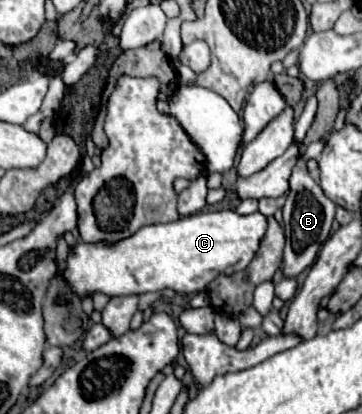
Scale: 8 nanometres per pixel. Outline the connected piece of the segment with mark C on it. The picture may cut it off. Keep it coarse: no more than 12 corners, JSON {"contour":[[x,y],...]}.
{"contour":[[195,213],[69,247],[79,299],[205,291],[243,271],[261,213]]}

